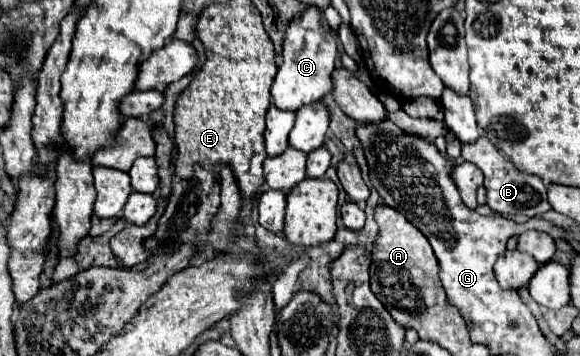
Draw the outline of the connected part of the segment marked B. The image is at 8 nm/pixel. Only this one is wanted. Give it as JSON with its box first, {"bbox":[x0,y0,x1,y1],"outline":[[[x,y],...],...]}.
{"bbox":[461,137,551,217],"outline":[[[479,137],[475,143],[463,145],[461,157],[465,161],[477,165],[483,171],[483,175],[485,175],[485,189],[487,189],[487,205],[493,211],[497,211],[497,213],[519,213],[519,215],[527,215],[527,217],[537,217],[537,215],[543,215],[545,211],[551,209],[551,205],[547,201],[547,187],[545,187],[545,183],[537,175],[529,175],[529,173],[517,171],[513,167],[513,163],[507,161],[487,137]]]}

